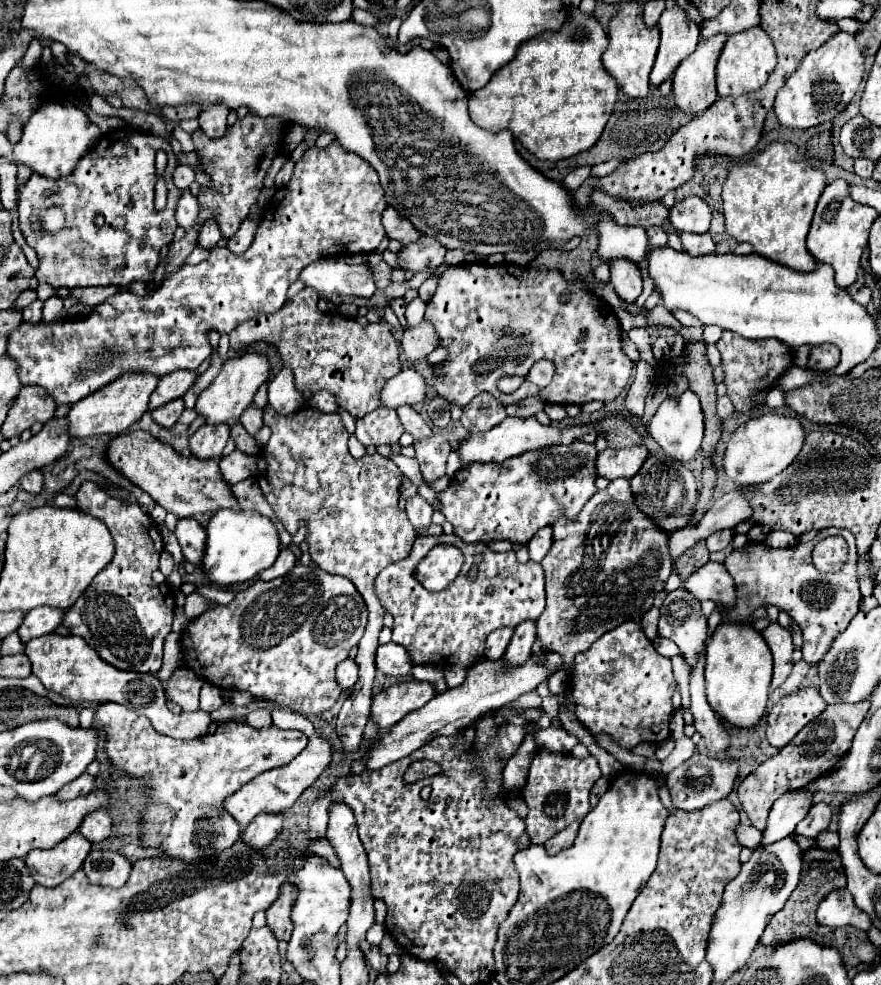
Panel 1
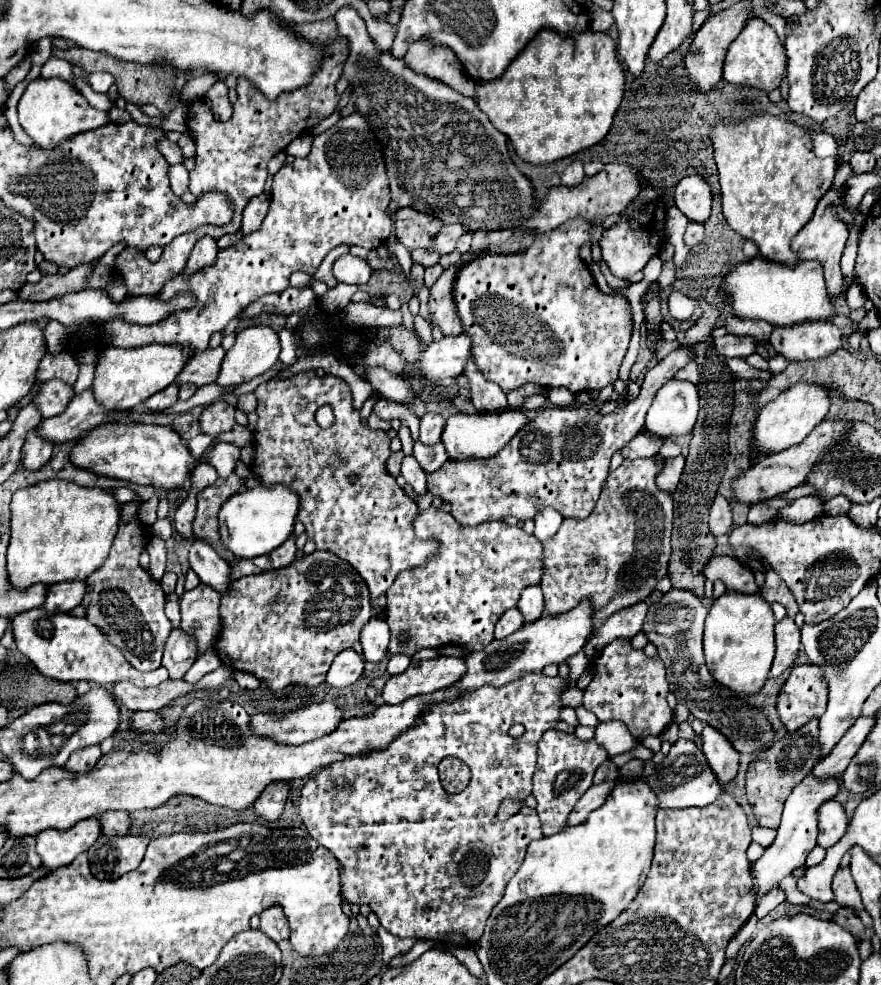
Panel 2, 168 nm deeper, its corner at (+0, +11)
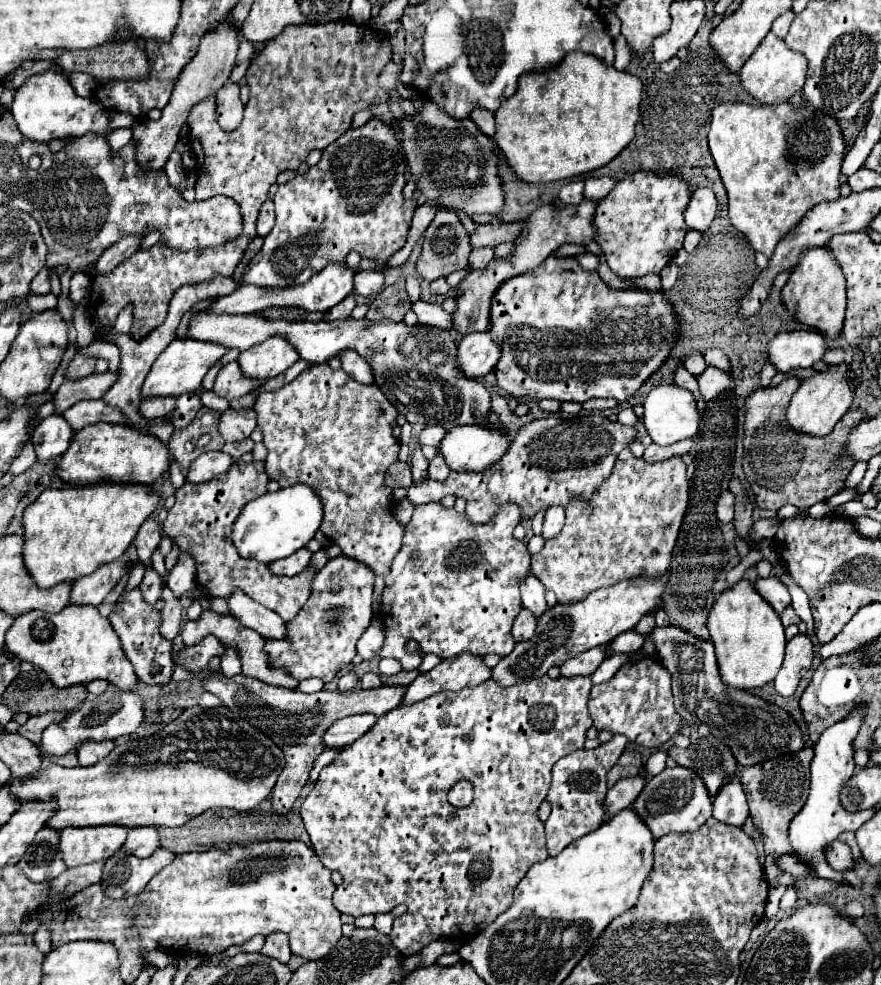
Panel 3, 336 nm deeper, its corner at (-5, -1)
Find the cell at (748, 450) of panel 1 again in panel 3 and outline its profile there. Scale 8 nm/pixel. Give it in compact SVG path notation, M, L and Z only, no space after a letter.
M842 362L842 364L838 364L826 372L820 372L812 378L806 378L790 400L790 406L786 410L786 424L792 430L806 434L806 436L822 438L822 436L830 434L834 424L850 410L850 404L854 398L852 388L846 382L846 370L848 370L848 364Z

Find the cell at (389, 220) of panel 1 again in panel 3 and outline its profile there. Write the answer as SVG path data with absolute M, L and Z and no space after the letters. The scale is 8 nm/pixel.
M438 210L438 214L434 216L434 220L430 222L430 226L424 232L424 244L422 244L420 258L416 262L416 270L424 280L432 282L432 280L436 280L440 276L448 276L454 270L466 268L468 266L468 254L470 254L468 232L462 226L462 222L456 216L456 212Z

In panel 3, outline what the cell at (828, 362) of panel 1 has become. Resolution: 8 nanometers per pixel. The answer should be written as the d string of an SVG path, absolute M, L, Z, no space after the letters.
M818 330L780 332L770 346L766 346L766 358L784 374L798 368L812 368L826 352L826 340Z

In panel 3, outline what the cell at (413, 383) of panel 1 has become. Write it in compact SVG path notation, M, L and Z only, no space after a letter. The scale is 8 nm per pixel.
M488 332L464 336L464 340L458 344L456 370L466 378L478 380L494 370L498 358L500 352Z

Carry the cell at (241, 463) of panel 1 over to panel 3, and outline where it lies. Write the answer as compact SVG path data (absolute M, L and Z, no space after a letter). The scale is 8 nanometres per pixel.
M204 452L190 464L186 480L196 482L196 484L208 482L208 480L228 472L228 468L232 464L234 464L234 458L224 452Z

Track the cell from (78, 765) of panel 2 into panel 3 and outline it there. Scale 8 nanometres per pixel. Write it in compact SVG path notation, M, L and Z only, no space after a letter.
M114 742L82 744L80 752L78 752L78 766L92 766L92 764L96 764L104 756L108 756L108 752L112 752L112 748L114 748Z

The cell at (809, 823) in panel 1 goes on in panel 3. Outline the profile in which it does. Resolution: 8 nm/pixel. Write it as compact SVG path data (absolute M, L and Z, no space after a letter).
M836 840L828 850L826 850L826 858L828 858L828 864L842 872L842 870L848 870L854 866L854 858L852 858L852 850L846 842L842 840Z

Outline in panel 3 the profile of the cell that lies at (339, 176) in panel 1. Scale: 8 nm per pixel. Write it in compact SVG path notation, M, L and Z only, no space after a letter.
M372 118L362 128L350 128L336 142L322 150L322 160L308 168L302 176L278 186L274 194L276 224L272 232L264 238L264 246L252 258L242 274L242 284L254 284L260 288L288 288L306 284L314 274L334 262L344 262L346 256L356 250L362 258L376 258L386 262L394 252L398 252L408 236L410 220L416 200L404 200L402 188L406 184L406 160L390 124Z

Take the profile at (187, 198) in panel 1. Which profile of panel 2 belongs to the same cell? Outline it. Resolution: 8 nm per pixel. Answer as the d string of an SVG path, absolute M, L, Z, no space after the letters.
M175 164L175 166L169 166L169 184L171 184L171 190L181 196L187 186L189 186L189 172L183 164Z

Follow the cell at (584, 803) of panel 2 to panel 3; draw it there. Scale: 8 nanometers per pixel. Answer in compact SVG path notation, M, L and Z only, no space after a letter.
M634 776L634 778L624 778L616 786L612 786L604 798L604 812L608 818L612 818L616 812L620 812L626 806L632 806L640 790L644 788L644 778Z

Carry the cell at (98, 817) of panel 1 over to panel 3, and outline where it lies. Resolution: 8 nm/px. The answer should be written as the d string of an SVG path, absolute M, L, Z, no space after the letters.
M130 828L128 838L124 842L124 850L134 856L150 856L160 846L160 838L156 828Z

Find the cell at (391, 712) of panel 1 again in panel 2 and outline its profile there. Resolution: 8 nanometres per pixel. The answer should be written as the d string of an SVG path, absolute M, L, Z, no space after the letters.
M437 656L433 660L423 662L411 662L411 666L391 676L383 688L383 700L387 704L401 704L409 696L419 694L431 694L443 688L449 688L463 676L465 664L463 658L451 658L451 656Z

